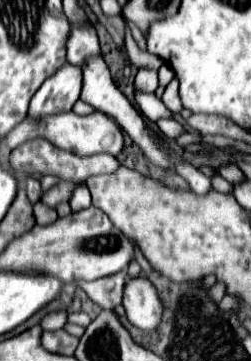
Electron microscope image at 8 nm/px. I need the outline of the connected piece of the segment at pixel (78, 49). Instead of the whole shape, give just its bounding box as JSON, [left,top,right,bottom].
[67,25,99,67]

